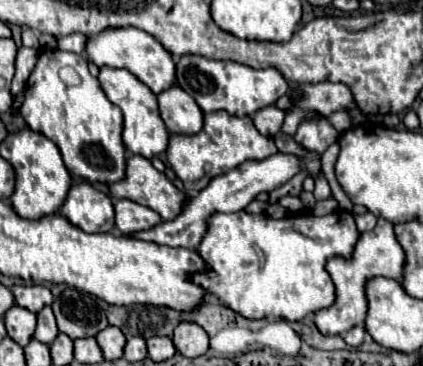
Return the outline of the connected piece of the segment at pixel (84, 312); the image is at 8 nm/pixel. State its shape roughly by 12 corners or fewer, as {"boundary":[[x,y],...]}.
{"boundary":[[72,287],[52,301],[70,339],[108,327],[102,301]]}

